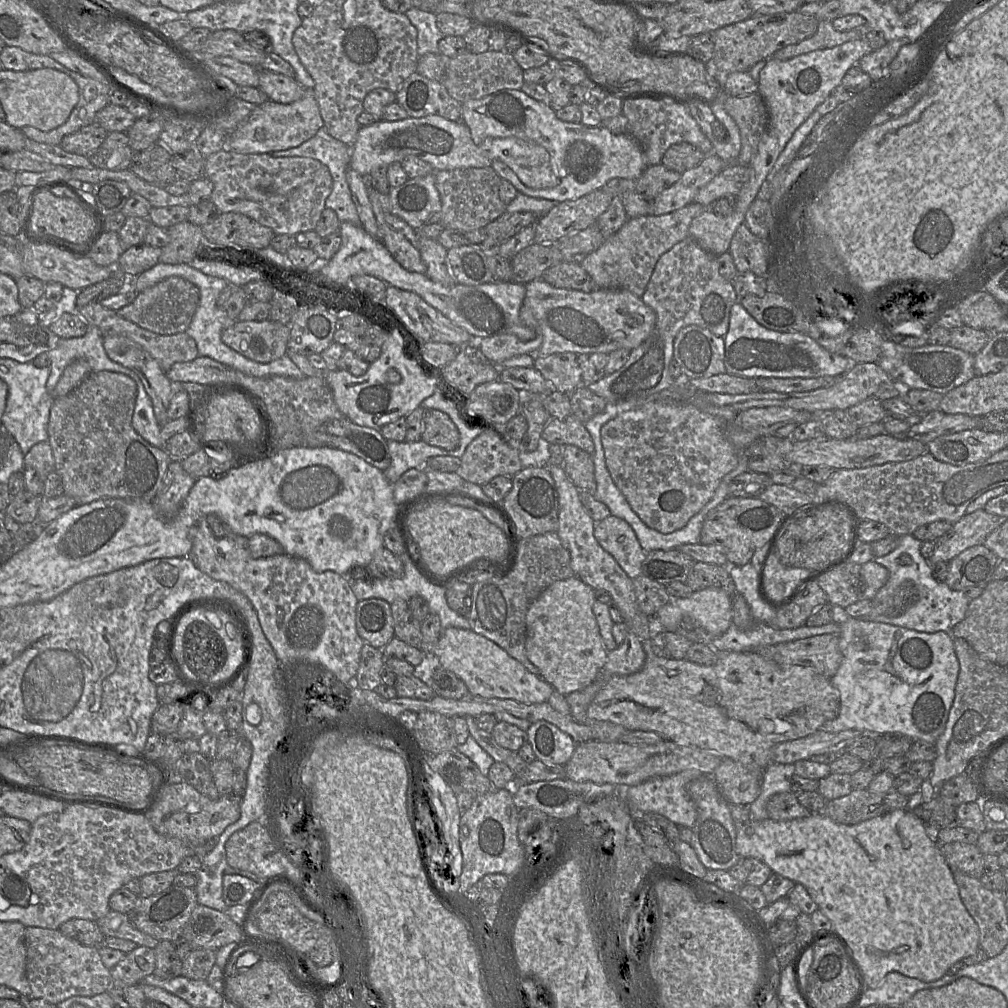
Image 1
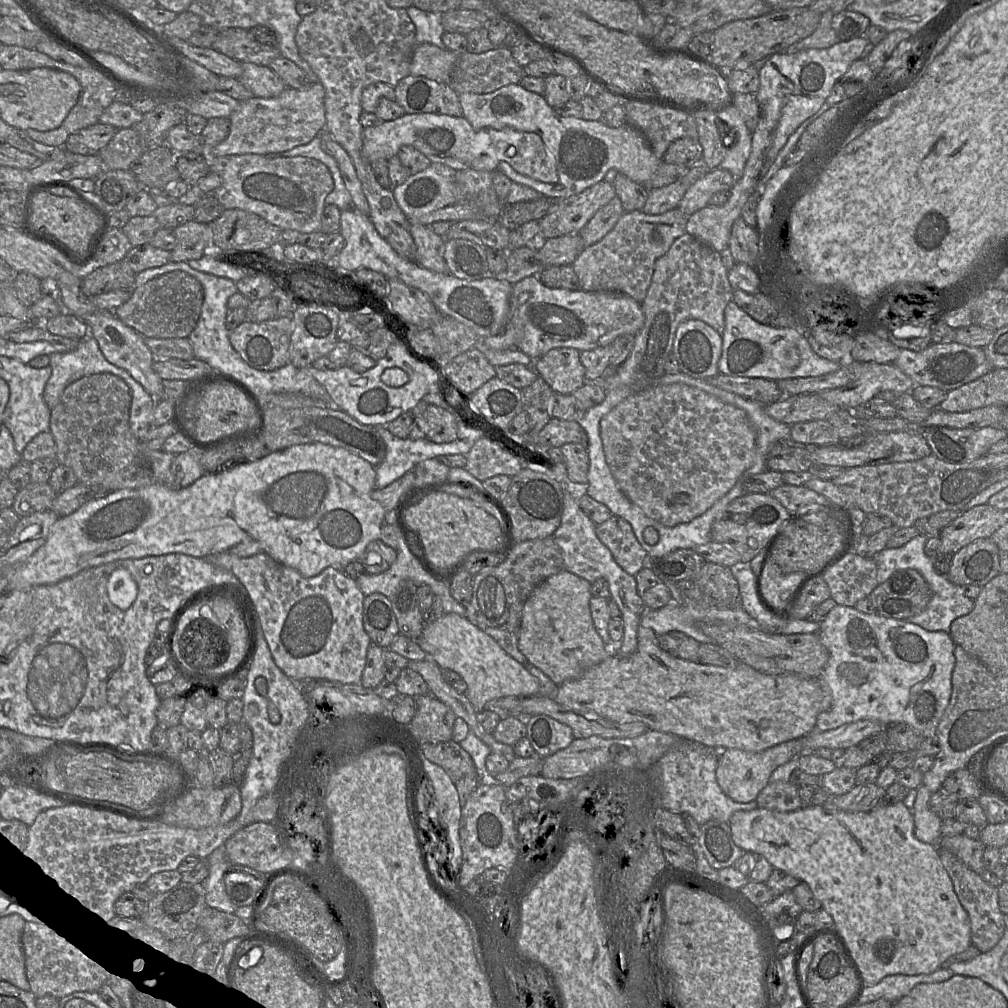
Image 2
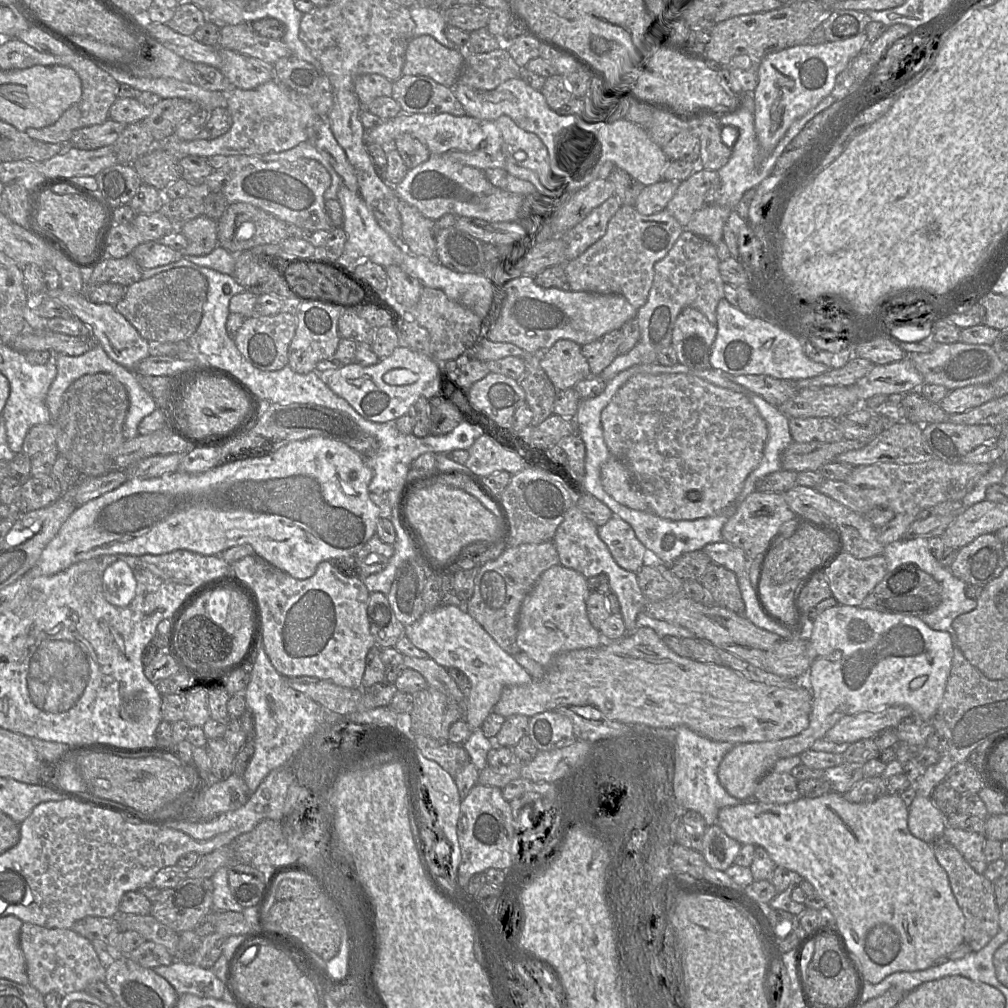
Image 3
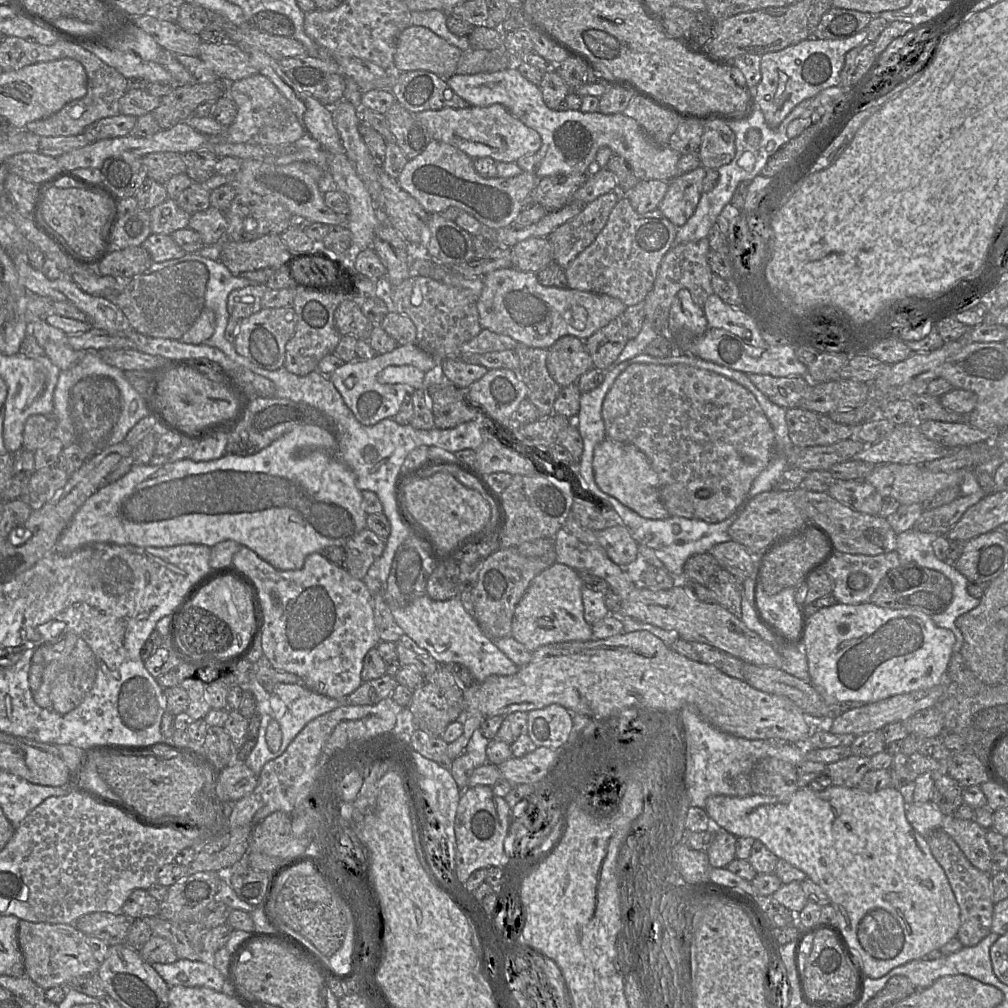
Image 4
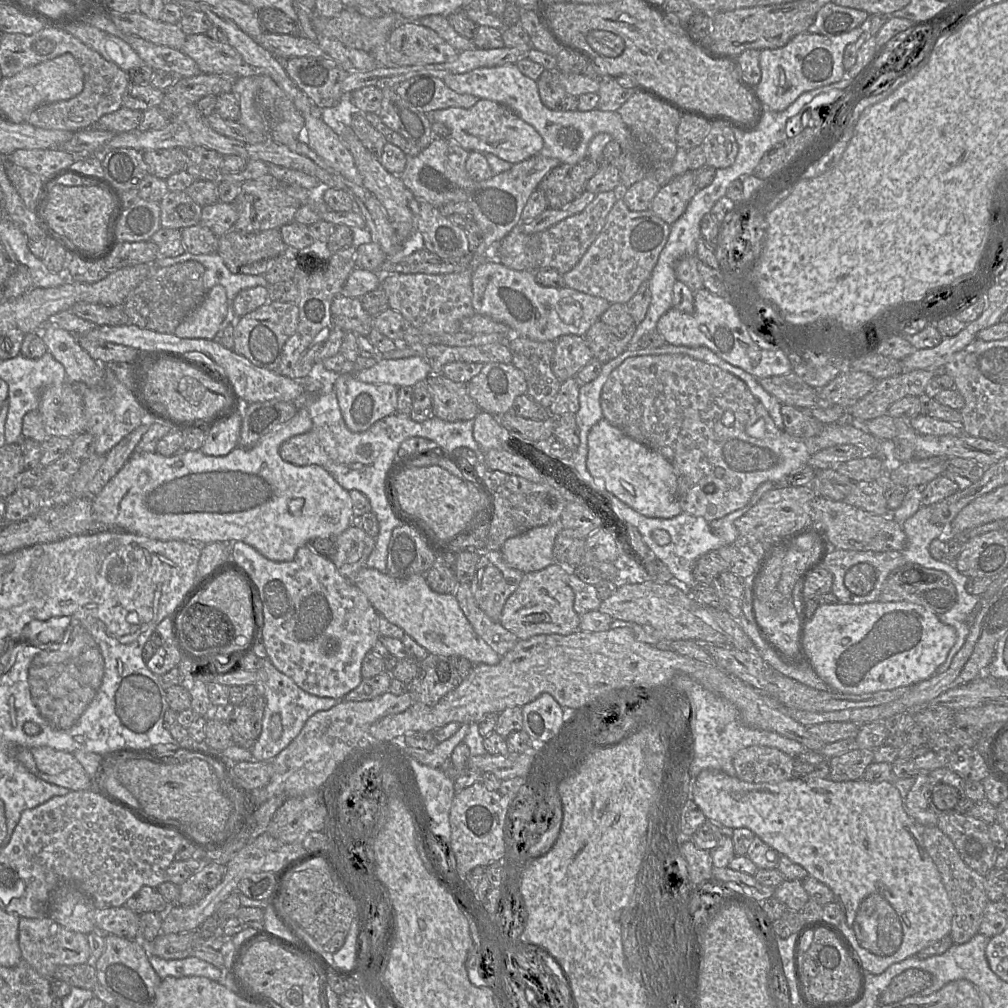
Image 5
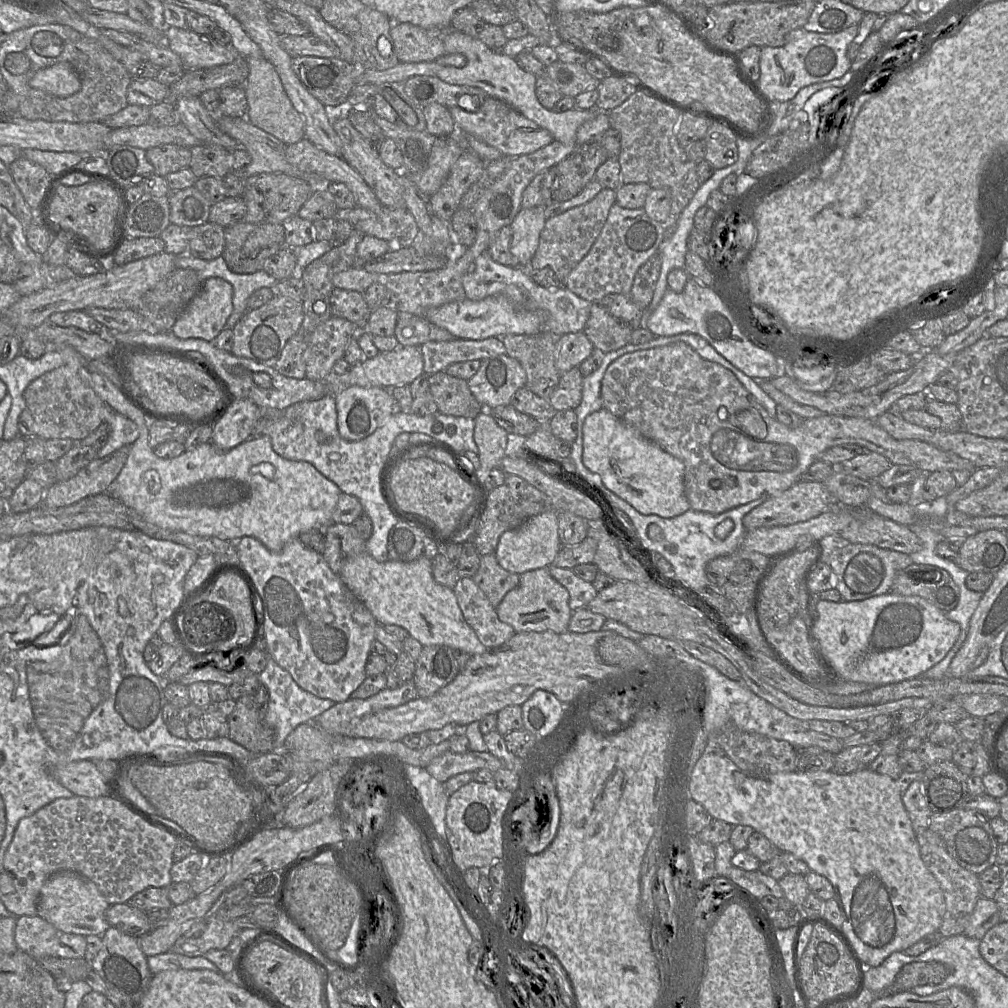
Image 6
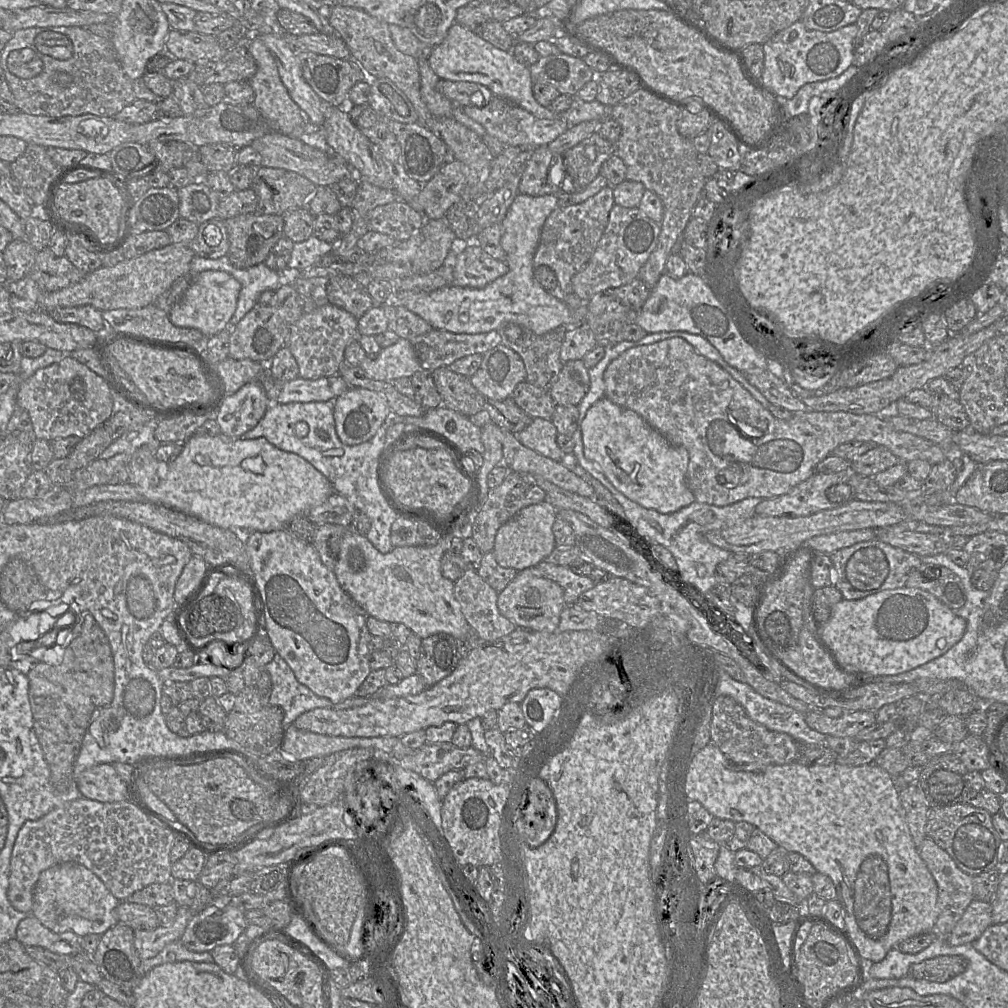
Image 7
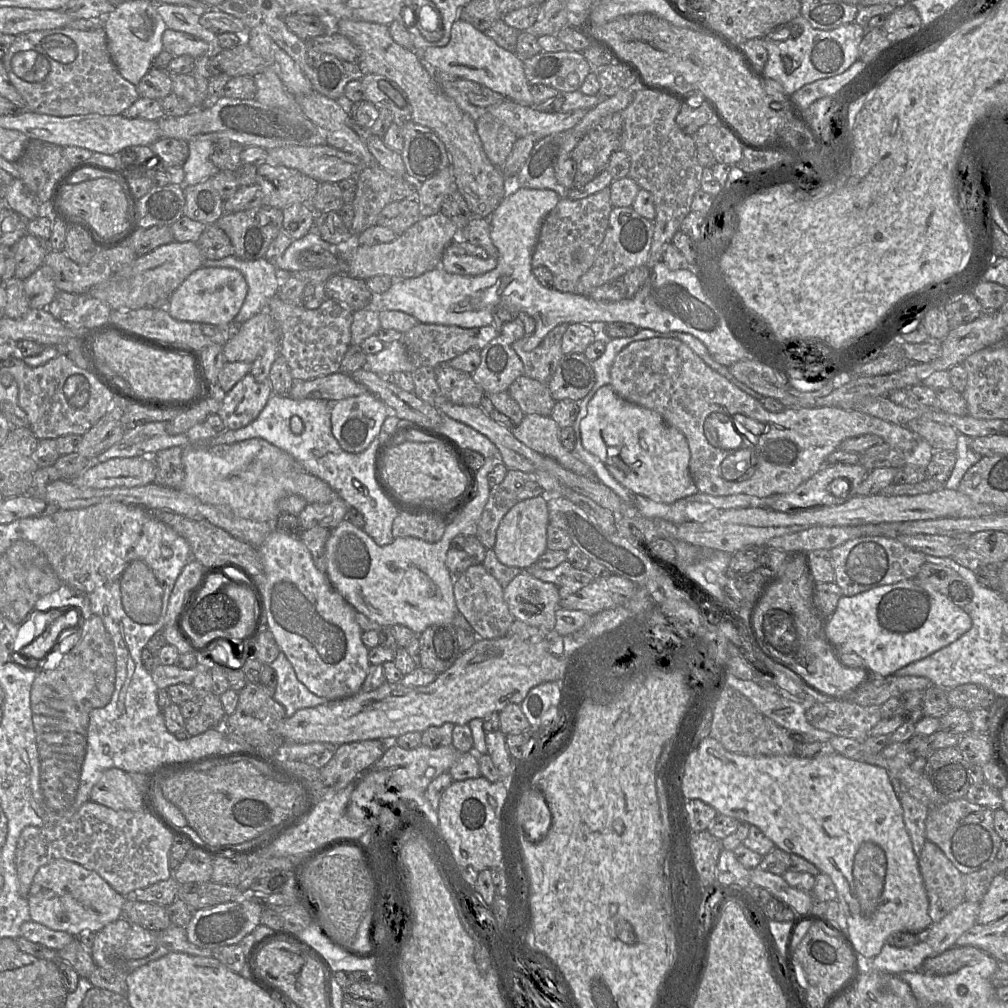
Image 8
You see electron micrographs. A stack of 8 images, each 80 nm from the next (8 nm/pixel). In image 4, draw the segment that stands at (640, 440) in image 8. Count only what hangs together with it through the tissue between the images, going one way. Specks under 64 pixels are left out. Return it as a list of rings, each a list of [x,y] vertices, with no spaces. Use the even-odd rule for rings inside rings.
[[[606,437],[594,448],[592,467],[598,487],[641,517],[655,520],[670,517],[660,499],[658,474],[646,455],[633,444]]]

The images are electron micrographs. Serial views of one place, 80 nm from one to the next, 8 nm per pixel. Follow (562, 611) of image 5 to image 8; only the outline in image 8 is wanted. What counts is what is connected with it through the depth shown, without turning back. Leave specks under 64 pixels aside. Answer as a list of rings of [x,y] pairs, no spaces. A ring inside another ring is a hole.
[[[522,570],[504,587],[503,597],[515,619],[554,633],[555,612],[561,601],[556,585]]]

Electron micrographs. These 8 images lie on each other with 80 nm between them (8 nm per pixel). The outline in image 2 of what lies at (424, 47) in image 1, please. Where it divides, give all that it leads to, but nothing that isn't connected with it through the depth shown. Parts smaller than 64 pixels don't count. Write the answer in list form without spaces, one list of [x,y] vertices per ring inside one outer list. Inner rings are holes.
[[[414,5],[406,10],[416,27],[416,46],[431,43],[440,48],[446,48],[442,39],[445,32],[441,20],[443,13],[424,11]]]

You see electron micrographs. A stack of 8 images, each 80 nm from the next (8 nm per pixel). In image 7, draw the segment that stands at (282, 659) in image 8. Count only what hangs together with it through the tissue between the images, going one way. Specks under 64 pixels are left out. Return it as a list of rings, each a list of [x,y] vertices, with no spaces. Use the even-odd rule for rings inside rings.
[[[277,653],[264,669],[269,673],[272,681],[269,704],[283,710],[284,730],[288,729],[304,712],[315,708],[333,708],[334,704],[330,700],[317,696],[298,682],[292,669]]]

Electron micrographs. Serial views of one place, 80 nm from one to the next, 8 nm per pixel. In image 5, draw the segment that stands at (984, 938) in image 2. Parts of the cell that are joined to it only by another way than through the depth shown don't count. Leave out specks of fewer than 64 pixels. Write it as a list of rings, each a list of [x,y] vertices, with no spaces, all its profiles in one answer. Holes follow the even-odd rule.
[[[922,827],[921,835],[925,849],[935,863],[953,905],[954,915],[949,936],[954,944],[967,943],[979,933],[985,907],[990,901],[985,889],[985,877],[966,865],[950,838],[938,827]]]

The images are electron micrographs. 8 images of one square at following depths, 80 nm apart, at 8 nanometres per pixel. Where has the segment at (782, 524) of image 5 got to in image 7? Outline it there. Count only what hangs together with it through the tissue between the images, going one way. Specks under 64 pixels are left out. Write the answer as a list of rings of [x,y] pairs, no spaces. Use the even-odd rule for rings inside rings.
[[[850,467],[844,471],[833,473],[814,473],[807,480],[801,482],[788,493],[770,499],[763,499],[754,509],[755,515],[760,516],[809,516],[817,512],[840,507],[843,504],[832,502],[827,497],[827,490],[838,483],[847,483],[855,473]]]

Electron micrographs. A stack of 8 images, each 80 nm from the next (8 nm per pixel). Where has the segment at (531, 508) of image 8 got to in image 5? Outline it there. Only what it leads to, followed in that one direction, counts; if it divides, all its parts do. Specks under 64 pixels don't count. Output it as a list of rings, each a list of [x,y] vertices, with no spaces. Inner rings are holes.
[[[560,519],[558,522],[532,528],[507,539],[500,552],[509,566],[524,574],[541,570],[555,562],[554,541],[560,531]]]

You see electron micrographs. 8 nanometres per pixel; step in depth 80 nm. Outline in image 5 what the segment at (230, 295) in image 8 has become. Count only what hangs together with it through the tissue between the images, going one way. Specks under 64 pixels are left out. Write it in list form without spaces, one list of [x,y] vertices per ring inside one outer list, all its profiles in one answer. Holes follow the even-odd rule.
[[[215,285],[201,304],[177,326],[174,335],[178,338],[214,340],[227,311],[226,291],[223,286]]]

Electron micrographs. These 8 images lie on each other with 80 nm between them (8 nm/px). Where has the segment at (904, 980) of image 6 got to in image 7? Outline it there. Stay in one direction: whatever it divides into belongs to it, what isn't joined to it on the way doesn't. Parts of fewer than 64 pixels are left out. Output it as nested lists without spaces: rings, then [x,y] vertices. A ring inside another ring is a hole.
[[[942,955],[913,964],[905,977],[930,982],[947,982],[967,967],[967,961],[960,955]]]

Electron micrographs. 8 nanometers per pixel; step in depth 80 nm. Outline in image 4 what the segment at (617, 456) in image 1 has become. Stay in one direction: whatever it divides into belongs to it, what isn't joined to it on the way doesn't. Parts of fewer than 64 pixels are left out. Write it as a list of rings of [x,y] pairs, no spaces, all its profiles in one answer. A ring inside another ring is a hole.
[[[640,364],[629,365],[615,380],[602,405],[602,417],[606,437],[617,442],[629,443],[643,452],[659,477],[660,499],[670,516],[698,519],[718,523],[730,517],[745,500],[755,478],[767,467],[775,455],[775,433],[755,396],[745,387],[715,372],[685,364]]]

